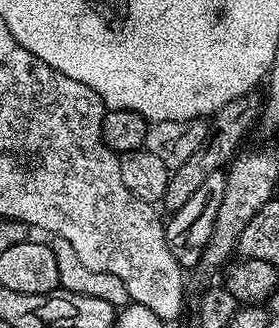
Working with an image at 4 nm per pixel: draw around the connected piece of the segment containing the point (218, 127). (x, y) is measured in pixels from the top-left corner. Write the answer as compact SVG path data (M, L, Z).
M250 92L225 102L223 108L219 108L212 114L208 119L209 131L203 144L199 144L198 150L191 152L191 157L184 164L179 164L179 168L172 170L169 175L167 192L163 199L163 206L166 206L166 211L172 212L183 208L183 204L187 204L187 200L191 200L191 196L195 196L199 184L203 184L203 180L207 176L211 176L211 172L228 167L234 154L242 145L241 140L245 133L248 132L253 122L255 124L258 121L262 105L262 95L259 96L257 92Z

